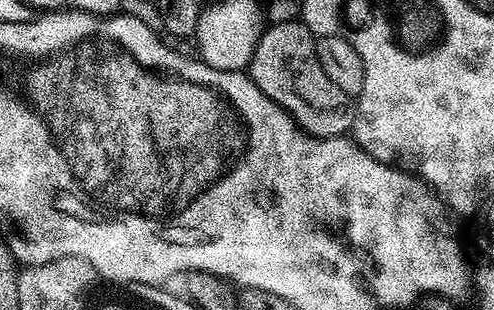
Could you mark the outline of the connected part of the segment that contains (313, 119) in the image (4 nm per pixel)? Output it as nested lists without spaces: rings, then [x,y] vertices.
[[[302,20],[268,24],[251,56],[249,76],[262,93],[269,95],[273,103],[280,105],[312,137],[341,137],[352,132],[357,105],[325,75],[325,67],[317,59],[316,40]]]

